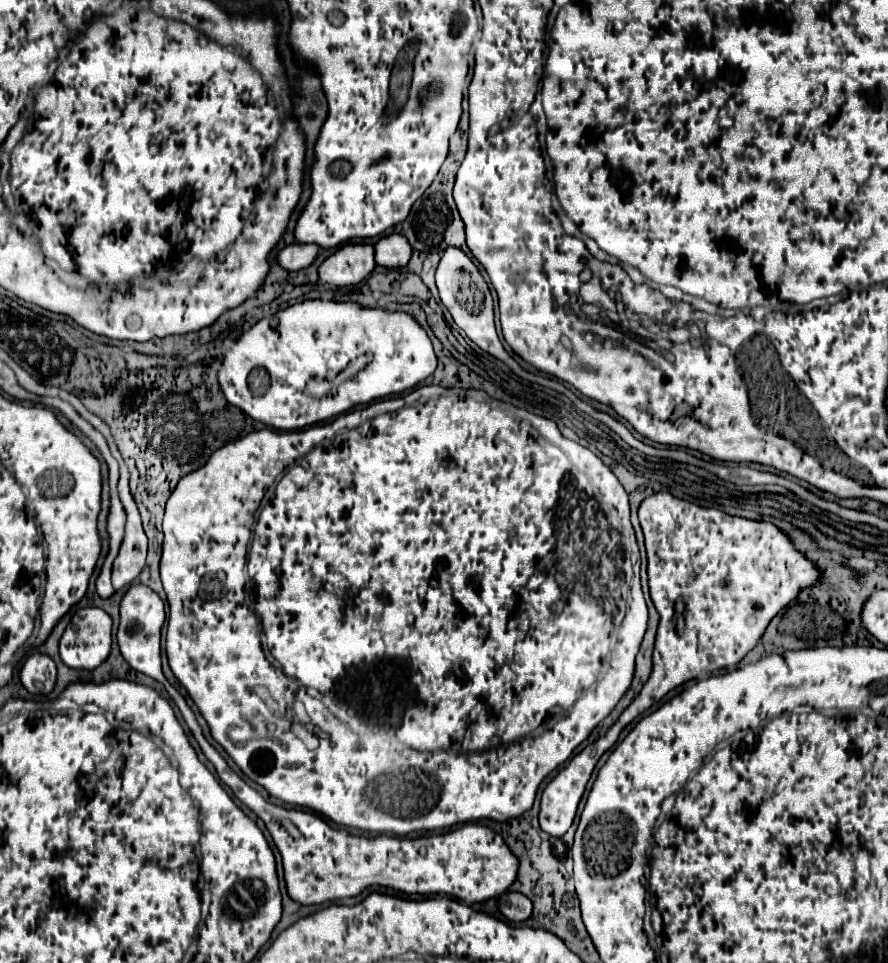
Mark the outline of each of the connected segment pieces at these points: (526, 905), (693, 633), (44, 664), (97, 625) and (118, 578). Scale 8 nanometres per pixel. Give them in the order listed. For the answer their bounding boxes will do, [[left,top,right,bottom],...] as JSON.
[[499,892,531,922],[539,490,821,838],[19,652,57,694],[59,608,111,670],[111,514,147,590]]

